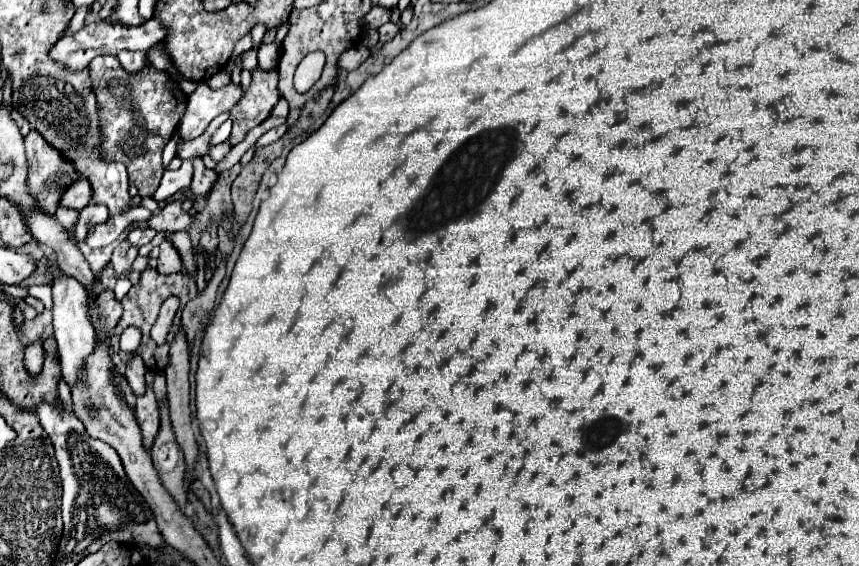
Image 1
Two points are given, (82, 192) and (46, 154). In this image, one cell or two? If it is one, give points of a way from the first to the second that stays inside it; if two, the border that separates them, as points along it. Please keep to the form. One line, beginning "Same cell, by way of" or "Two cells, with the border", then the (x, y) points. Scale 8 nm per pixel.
Two cells, with the border (60, 206), (60, 199), (62, 198), (62, 195), (68, 190), (68, 187), (71, 187), (72, 183), (75, 183), (77, 180), (84, 178)

